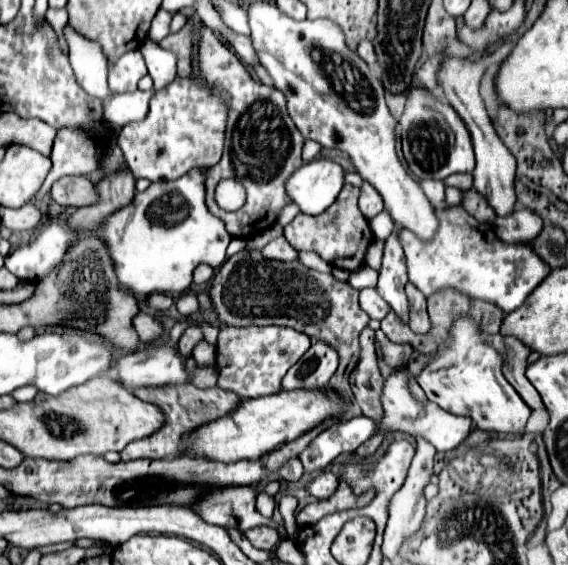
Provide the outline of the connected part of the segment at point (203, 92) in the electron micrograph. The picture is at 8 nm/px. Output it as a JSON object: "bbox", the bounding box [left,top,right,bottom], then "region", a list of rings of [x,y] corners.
{"bbox":[118,78,228,182],"region":[[[176,78],[166,88],[158,90],[150,100],[150,110],[144,120],[130,122],[122,128],[118,136],[118,146],[124,154],[126,166],[134,174],[134,178],[146,178],[150,182],[158,180],[176,180],[192,168],[208,168],[220,162],[226,134],[228,106],[222,94],[214,92],[210,86],[202,84],[198,78]]]}

